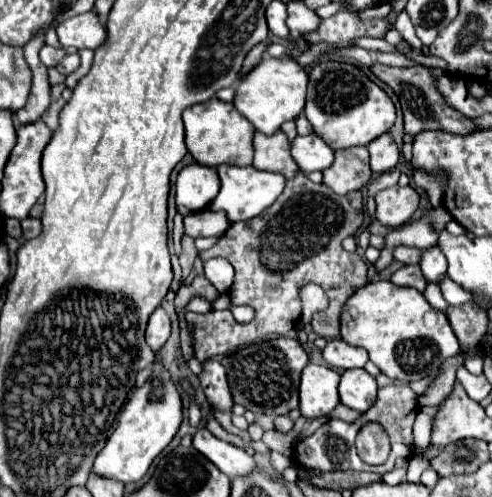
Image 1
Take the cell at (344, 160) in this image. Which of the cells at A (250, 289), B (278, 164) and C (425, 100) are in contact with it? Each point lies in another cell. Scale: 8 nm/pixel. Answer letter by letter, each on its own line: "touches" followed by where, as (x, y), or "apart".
A: touches (339, 194)
B: apart
C: apart

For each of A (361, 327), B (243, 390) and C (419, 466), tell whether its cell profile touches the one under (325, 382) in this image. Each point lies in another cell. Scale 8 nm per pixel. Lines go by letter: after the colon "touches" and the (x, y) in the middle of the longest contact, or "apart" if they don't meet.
A: apart
B: touches (299, 383)
C: apart

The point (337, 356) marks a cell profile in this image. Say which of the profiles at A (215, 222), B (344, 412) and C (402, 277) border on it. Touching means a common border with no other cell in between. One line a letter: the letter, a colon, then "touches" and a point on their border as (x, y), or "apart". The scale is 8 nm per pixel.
A: apart
B: apart
C: apart

